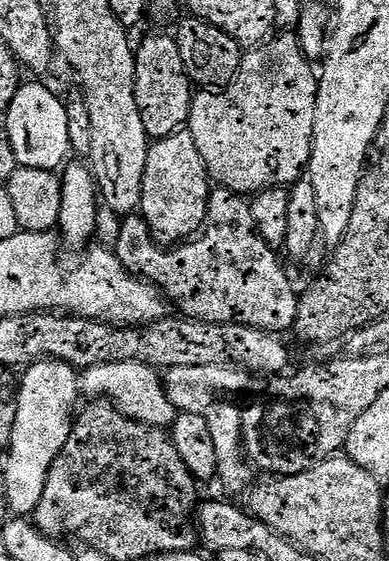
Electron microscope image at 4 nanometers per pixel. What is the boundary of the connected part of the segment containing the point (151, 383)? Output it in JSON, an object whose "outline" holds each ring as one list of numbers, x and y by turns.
{"outline":[[121,361,84,367,79,375,79,390,88,400,105,399,114,403,120,413,138,423,167,429,175,422,177,410,166,395,160,372,144,363]]}

